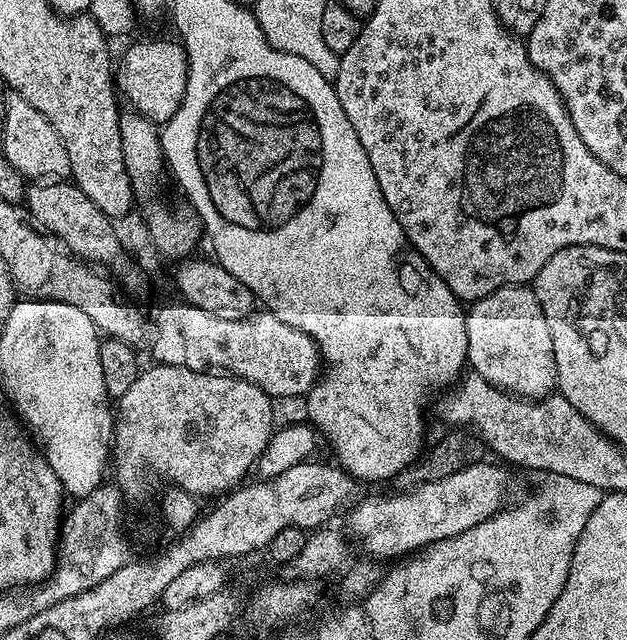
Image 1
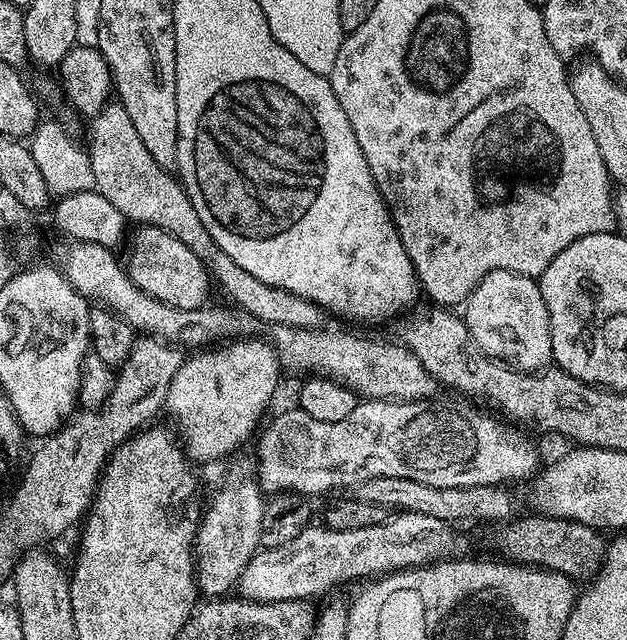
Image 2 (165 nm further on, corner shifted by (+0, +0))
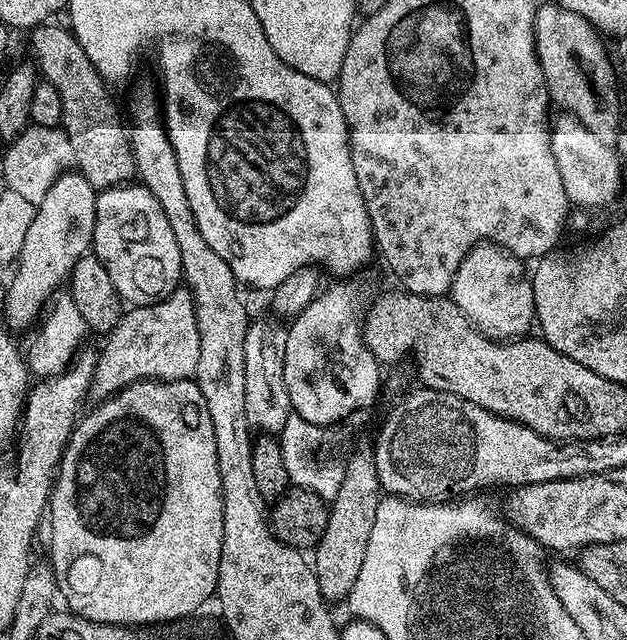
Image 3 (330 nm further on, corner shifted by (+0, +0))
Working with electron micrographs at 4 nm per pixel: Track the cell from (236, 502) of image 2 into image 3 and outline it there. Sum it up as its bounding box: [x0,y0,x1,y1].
[246,319,294,434]

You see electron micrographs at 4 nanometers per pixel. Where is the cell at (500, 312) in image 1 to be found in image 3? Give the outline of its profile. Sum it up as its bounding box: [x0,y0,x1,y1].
[450,242,536,342]

